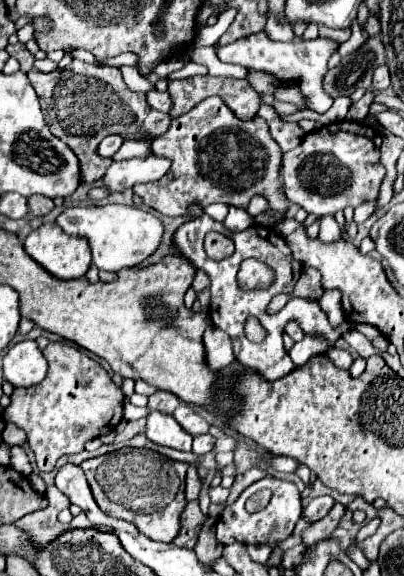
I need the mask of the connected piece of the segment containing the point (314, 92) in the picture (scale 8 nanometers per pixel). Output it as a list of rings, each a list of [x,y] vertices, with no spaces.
[[[258,32],[258,34],[248,34],[238,38],[236,42],[218,48],[216,54],[222,62],[230,62],[230,64],[240,64],[246,70],[260,70],[260,72],[268,72],[274,74],[280,82],[294,82],[300,86],[300,90],[304,92],[306,100],[308,100],[308,108],[316,110],[316,112],[326,112],[332,104],[334,98],[330,98],[324,90],[322,90],[322,78],[326,74],[326,62],[330,60],[330,56],[338,50],[338,42],[336,40],[328,40],[328,38],[316,38],[316,40],[296,40],[296,42],[276,42],[272,38],[268,38],[266,32]]]

